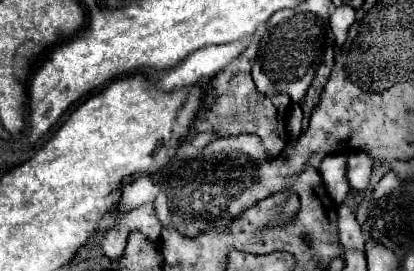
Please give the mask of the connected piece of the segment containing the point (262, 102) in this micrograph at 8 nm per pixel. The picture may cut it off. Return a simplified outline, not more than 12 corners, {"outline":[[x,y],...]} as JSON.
{"outline":[[252,44],[210,82],[224,106],[208,106],[196,126],[216,138],[258,134],[276,156],[290,136],[278,108],[262,98],[250,70]]}

